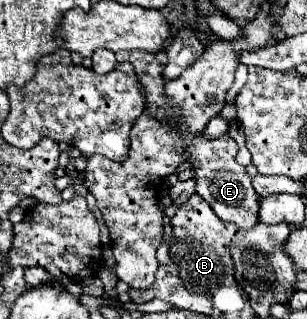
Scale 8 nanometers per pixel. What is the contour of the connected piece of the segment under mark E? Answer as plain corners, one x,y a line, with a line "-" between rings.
200,132
194,136
192,144
184,150
184,160
192,162
196,178
196,194
200,194
212,206
216,216
224,222
236,224
238,228
252,228
258,222
260,200
250,184
246,166
240,166
236,162
236,154
238,146
228,134
210,140
204,136
204,132

